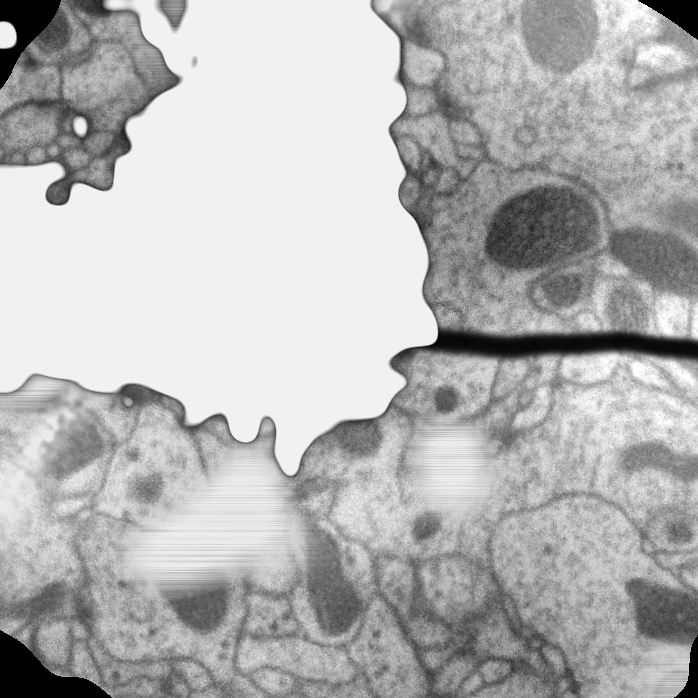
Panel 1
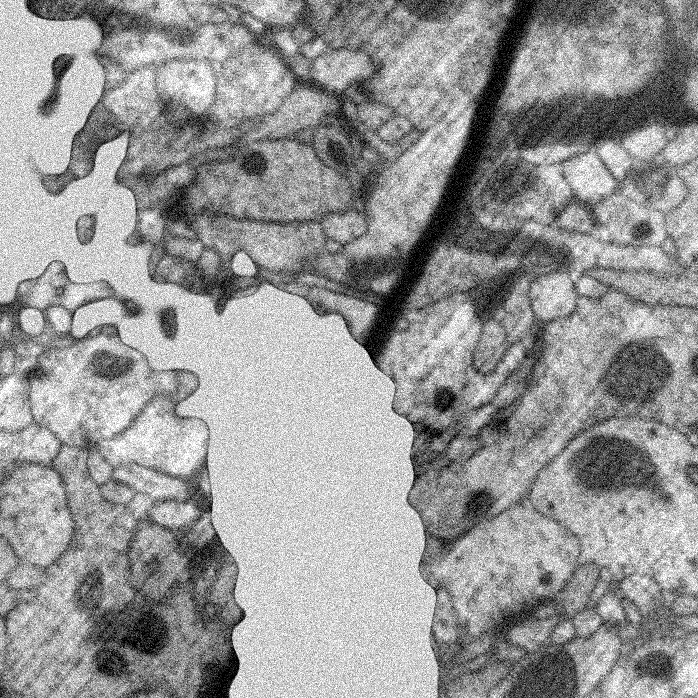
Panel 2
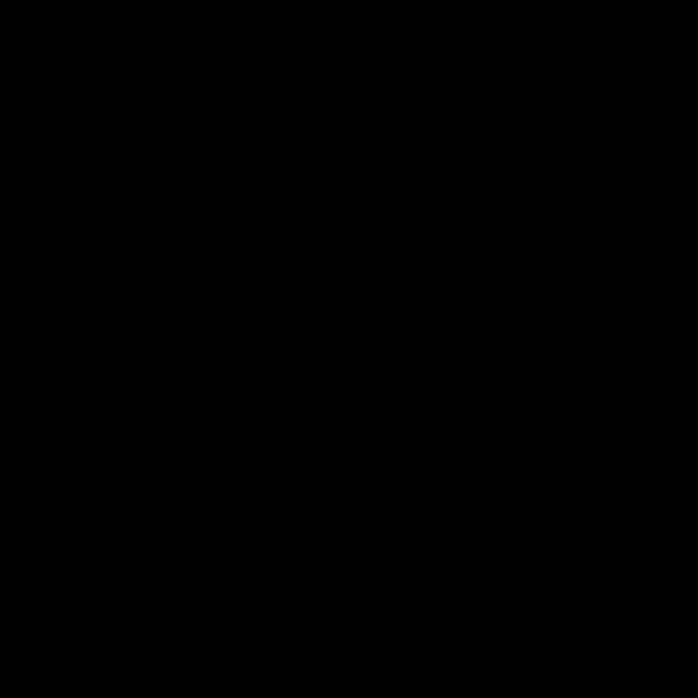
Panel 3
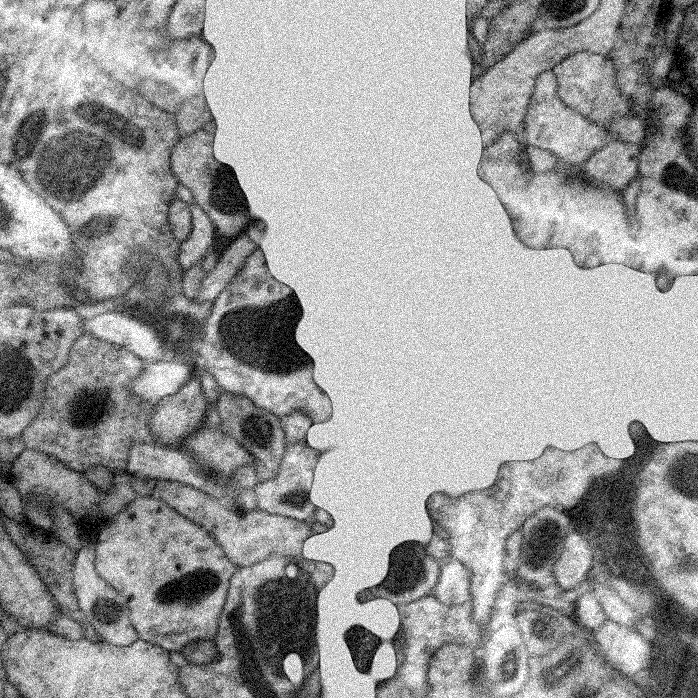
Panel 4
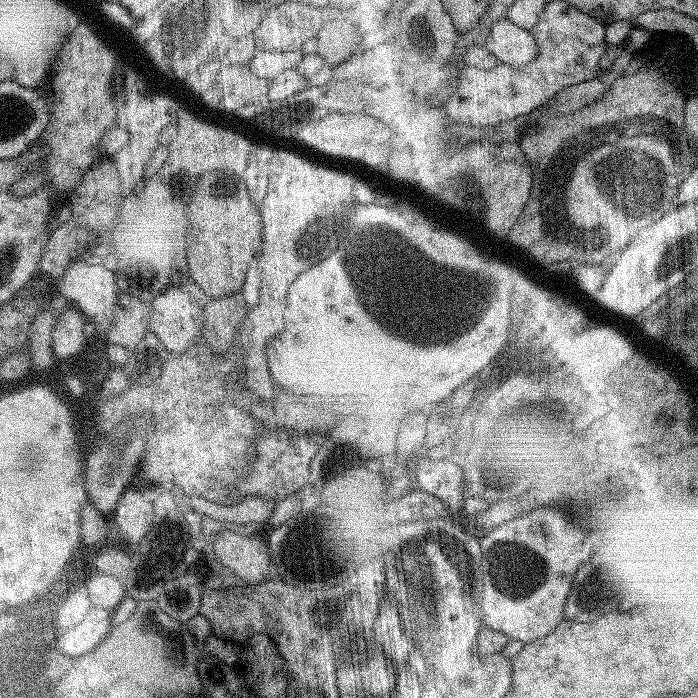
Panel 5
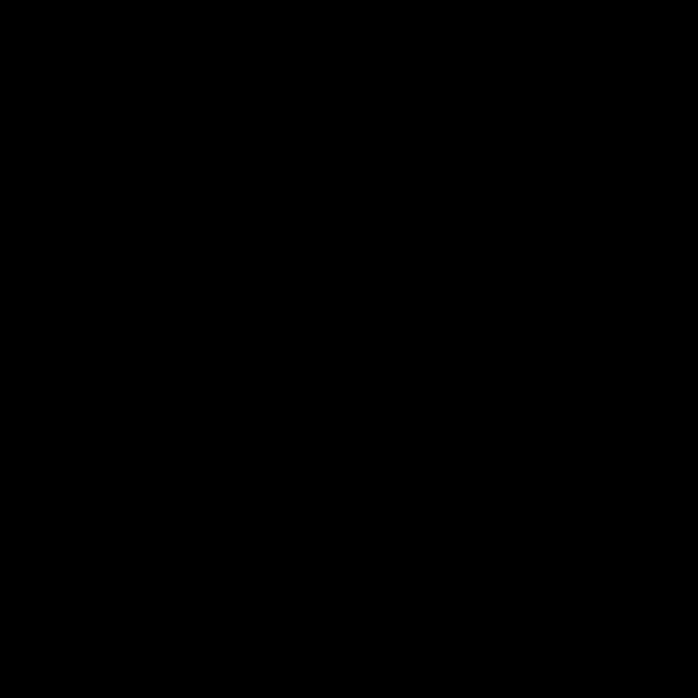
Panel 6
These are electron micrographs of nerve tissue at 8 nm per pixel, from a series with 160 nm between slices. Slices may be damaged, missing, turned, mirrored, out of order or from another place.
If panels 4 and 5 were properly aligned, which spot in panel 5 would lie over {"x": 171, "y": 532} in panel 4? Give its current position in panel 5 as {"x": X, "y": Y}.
{"x": 541, "y": 506}

